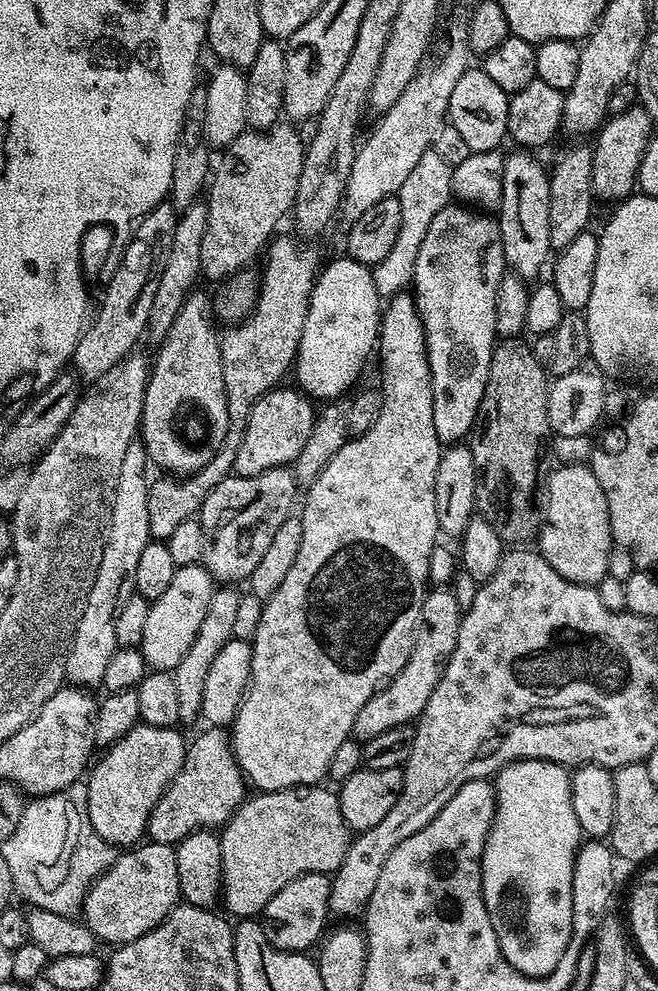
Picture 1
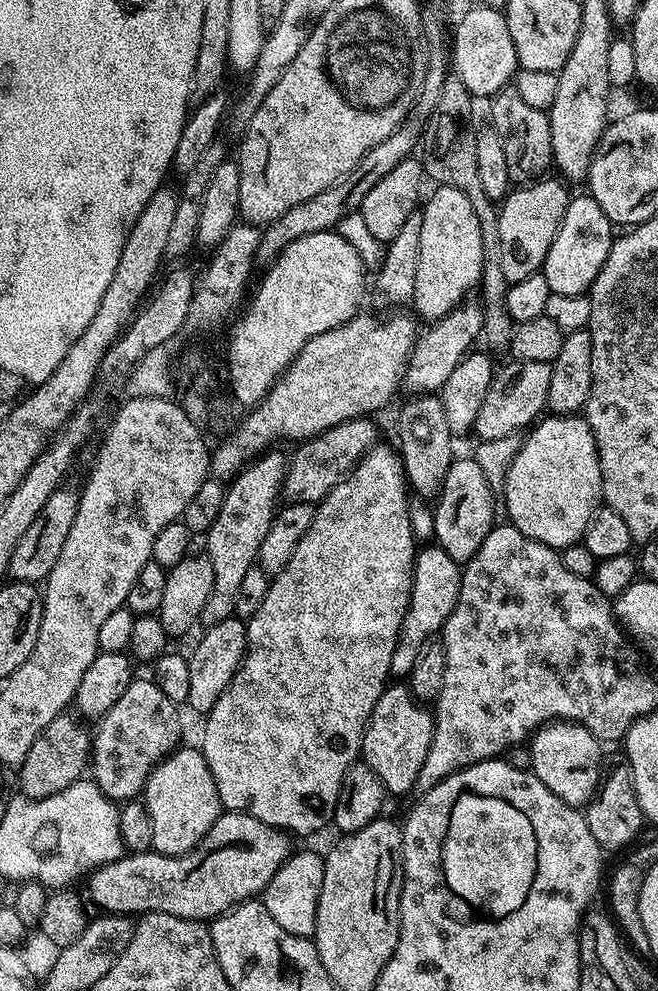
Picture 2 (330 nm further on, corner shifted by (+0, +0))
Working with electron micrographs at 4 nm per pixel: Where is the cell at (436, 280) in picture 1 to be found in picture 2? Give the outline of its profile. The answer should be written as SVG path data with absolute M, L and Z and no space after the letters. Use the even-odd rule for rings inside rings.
M437 187L435 191L422 204L422 250L418 250L418 282L414 282L412 295L428 322L440 320L465 299L483 274L482 235L469 198L454 188Z

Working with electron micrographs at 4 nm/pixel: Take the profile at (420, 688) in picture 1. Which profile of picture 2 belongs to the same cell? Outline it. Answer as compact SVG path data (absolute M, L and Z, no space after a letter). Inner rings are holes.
M424 546L417 551L416 561L412 567L410 602L402 618L402 630L398 634L394 654L390 654L390 673L393 677L407 678L410 670L414 670L418 650L422 650L429 638L443 633L444 624L450 618L450 614L454 614L454 606L458 602L461 571L461 565L438 546Z

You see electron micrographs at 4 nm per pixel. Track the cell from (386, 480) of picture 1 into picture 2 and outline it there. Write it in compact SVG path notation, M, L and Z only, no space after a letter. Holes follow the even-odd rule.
M373 449L345 480L338 482L334 490L321 500L314 522L310 522L310 530L298 542L290 562L286 562L286 570L282 574L271 577L272 585L266 594L266 602L258 606L258 614L246 621L248 625L248 650L243 664L234 674L230 686L218 698L218 702L206 714L208 720L204 724L204 744L202 751L210 766L210 774L214 774L214 782L218 786L220 803L227 811L245 812L248 816L279 829L285 834L308 836L311 832L320 832L327 824L333 823L336 815L336 803L342 786L342 778L350 765L357 763L362 752L364 729L372 716L378 698L383 694L390 680L390 654L394 654L394 646L398 642L398 634L402 630L402 618L408 609L412 593L412 567L416 561L418 542L410 530L408 517L408 488L404 479L404 466L400 463L395 451Z

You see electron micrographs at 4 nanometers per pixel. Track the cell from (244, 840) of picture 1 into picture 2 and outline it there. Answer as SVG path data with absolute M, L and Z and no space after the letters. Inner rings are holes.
M221 811L220 817L210 826L210 830L186 854L163 856L161 852L133 852L119 856L114 862L104 864L89 872L86 877L88 896L100 907L104 914L143 914L161 912L174 914L178 918L211 922L224 915L231 908L259 897L265 886L278 874L290 855L289 837L279 829L263 824L245 812Z

